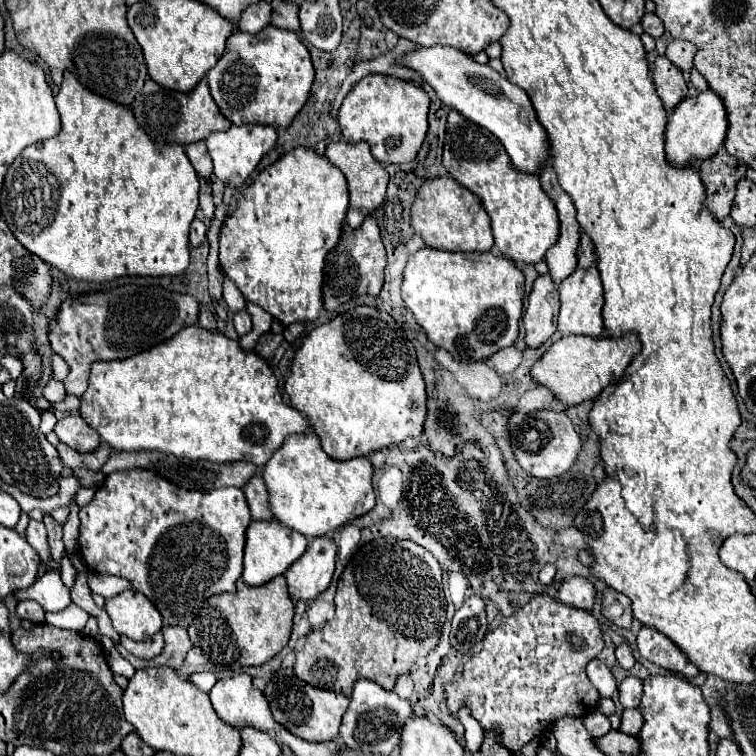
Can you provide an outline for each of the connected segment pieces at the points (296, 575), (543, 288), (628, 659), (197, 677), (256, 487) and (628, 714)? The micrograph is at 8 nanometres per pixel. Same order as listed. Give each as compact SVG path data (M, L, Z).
M326 537L310 539L306 553L286 571L292 601L310 603L322 595L336 569L336 545Z
M540 275L534 281L532 293L528 297L528 309L524 311L524 327L526 327L526 345L538 347L556 331L558 319L558 291L552 283L550 275Z
M624 641L616 647L616 659L618 663L624 667L624 669L630 669L634 665L634 657L632 657L632 651L630 651L630 645Z
M194 673L194 675L190 675L188 679L190 679L194 685L198 685L198 689L204 691L204 693L208 693L208 691L214 687L214 683L216 683L216 677L214 677L212 673Z
M262 475L254 477L246 485L244 493L246 493L246 499L248 499L252 519L256 519L256 521L274 521L274 513L270 509L270 499L268 499L268 491L266 491L266 485L262 481Z
M624 709L622 717L620 717L620 733L628 733L628 735L636 735L638 729L642 727L642 715L638 713L638 709Z

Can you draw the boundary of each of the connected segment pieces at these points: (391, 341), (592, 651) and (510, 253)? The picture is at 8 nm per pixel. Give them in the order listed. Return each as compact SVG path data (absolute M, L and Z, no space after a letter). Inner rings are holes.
M356 307L346 315L338 315L330 323L312 329L292 361L292 373L284 389L290 397L290 407L300 411L310 421L322 449L336 461L366 457L382 447L402 443L406 437L422 433L426 417L426 391L414 345L388 313L374 307Z
M536 595L528 605L516 609L504 625L490 631L484 637L476 655L464 663L458 681L446 685L448 709L450 713L456 713L462 707L462 703L468 703L472 715L480 721L484 731L492 729L496 723L502 731L502 743L512 753L518 753L522 745L526 745L530 739L540 737L544 731L548 731L554 719L562 715L582 717L594 711L600 694L587 677L586 665L602 649L602 629L598 619L590 611L564 605L550 595Z
M450 111L444 141L444 167L480 201L492 221L494 245L510 261L538 263L558 239L558 213L536 175L514 169L502 143L458 111Z

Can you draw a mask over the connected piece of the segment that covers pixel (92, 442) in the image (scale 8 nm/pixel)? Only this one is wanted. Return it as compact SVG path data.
M80 415L64 417L62 421L56 423L54 431L62 443L66 443L68 447L72 447L80 453L90 453L90 451L98 449L98 445L100 445L100 437L92 433L94 429L90 429Z

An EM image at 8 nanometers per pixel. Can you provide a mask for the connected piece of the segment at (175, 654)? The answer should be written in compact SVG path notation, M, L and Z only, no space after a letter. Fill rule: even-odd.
M166 625L166 627L162 627L162 635L164 635L164 643L166 643L164 651L162 651L162 655L150 660L139 659L126 651L122 645L116 643L114 645L136 670L145 667L172 667L174 671L178 671L182 667L182 663L186 661L186 653L192 649L192 641L184 627Z

